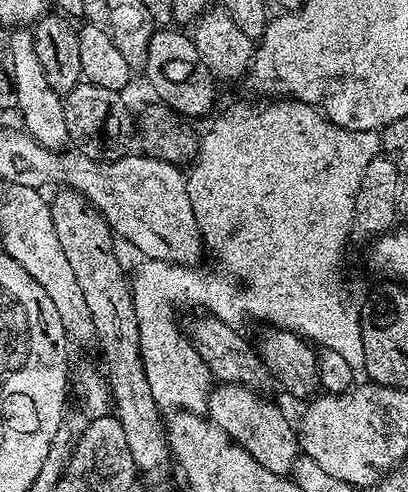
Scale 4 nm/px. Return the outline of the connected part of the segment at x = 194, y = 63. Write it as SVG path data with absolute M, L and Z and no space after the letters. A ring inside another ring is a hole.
M163 26L151 35L147 51L147 80L151 88L160 96L162 103L170 108L172 113L180 117L207 116L215 108L215 76L201 62L197 54L197 46L190 35L174 32L174 27Z

